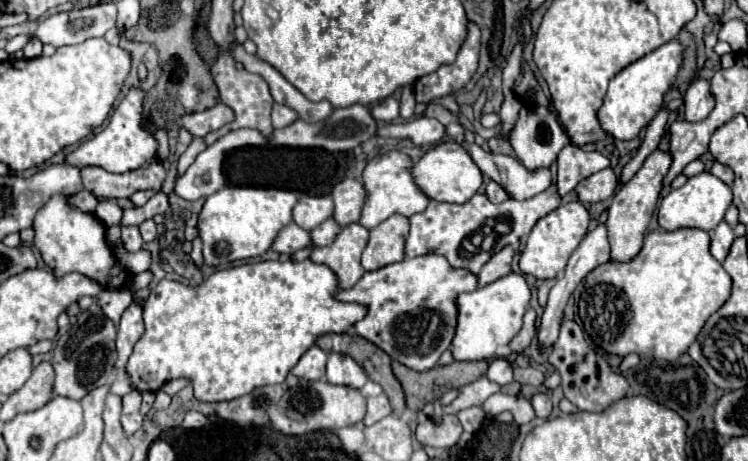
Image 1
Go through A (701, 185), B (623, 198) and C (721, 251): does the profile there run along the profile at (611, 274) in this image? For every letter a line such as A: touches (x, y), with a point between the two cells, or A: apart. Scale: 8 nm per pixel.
A: touches (685, 227)
B: touches (635, 255)
C: touches (710, 252)

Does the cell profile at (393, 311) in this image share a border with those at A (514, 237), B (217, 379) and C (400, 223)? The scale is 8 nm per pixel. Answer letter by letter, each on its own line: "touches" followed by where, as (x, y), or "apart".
A: touches (446, 259)
B: touches (351, 302)
C: touches (385, 265)

